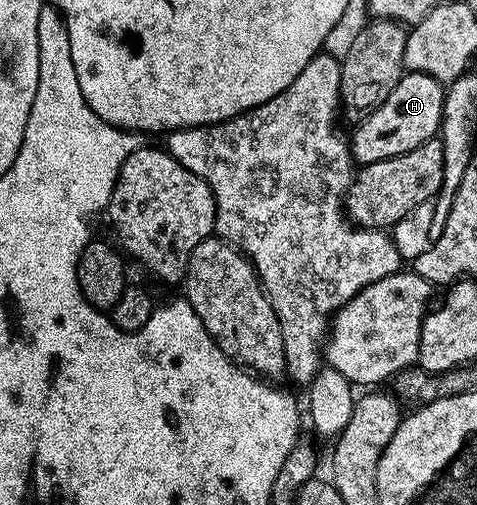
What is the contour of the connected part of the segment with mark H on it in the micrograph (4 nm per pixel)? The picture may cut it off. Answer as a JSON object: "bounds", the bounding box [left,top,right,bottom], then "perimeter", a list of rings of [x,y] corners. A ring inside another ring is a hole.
{"bounds":[349,72,444,164],"perimeter":[[[414,72],[404,73],[403,79],[397,84],[397,88],[393,88],[393,92],[389,92],[389,96],[385,96],[383,103],[368,118],[362,119],[356,125],[359,127],[356,128],[355,135],[350,135],[349,138],[352,159],[356,163],[366,164],[392,158],[393,156],[401,156],[405,152],[425,144],[425,140],[436,137],[439,133],[439,125],[443,119],[444,93],[444,83],[439,82],[433,76],[416,74]]]}

